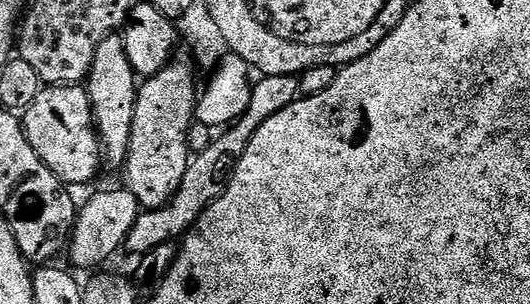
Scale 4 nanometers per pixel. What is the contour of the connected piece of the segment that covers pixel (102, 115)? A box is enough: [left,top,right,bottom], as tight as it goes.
[85,32,137,167]

